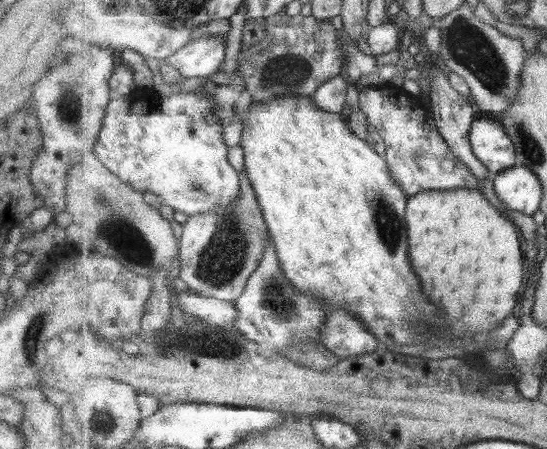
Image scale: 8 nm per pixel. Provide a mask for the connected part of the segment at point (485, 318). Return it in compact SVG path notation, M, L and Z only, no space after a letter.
M480 189L421 192L410 196L407 215L410 229L409 254L413 255L413 265L417 265L417 273L421 273L421 279L425 281L425 293L429 293L429 297L433 297L433 301L445 309L445 319L439 321L443 333L451 331L453 335L467 339L499 327L507 317L515 313L527 279L522 235L517 231L516 222L505 217L503 211L499 211L484 197Z

